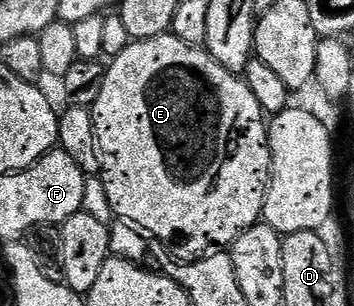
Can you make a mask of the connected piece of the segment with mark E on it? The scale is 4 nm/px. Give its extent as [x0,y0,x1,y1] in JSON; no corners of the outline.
[92,33,270,261]

